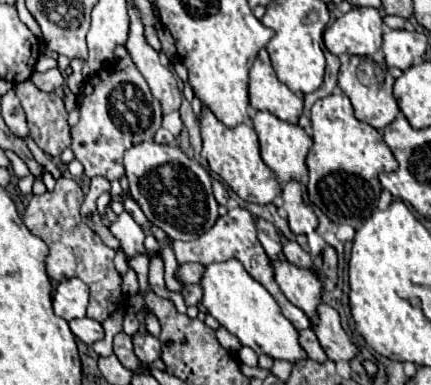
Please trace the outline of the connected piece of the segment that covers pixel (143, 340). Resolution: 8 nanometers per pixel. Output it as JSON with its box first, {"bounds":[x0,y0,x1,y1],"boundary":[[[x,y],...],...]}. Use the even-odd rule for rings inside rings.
{"bounds":[133,332,161,364],"boundary":[[[141,332],[133,334],[133,350],[141,362],[153,364],[153,360],[159,358],[159,348],[161,348],[161,344],[155,336],[141,334]]]}

